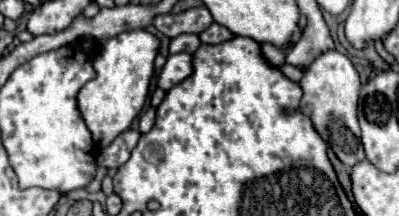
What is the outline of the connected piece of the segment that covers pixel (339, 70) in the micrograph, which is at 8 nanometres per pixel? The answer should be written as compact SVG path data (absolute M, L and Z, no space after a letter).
M330 50L322 56L318 56L308 70L304 70L304 78L300 80L300 86L304 90L302 102L300 102L300 112L312 118L318 134L330 144L330 148L336 152L340 162L348 168L354 164L362 162L364 150L360 142L360 128L358 128L358 118L356 118L356 108L358 108L358 94L360 94L360 78L350 62L348 56L340 54L338 50Z

